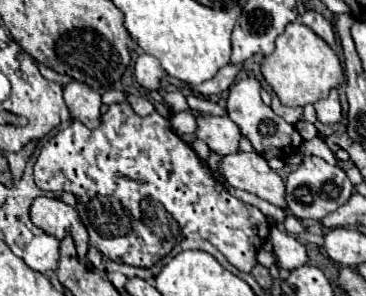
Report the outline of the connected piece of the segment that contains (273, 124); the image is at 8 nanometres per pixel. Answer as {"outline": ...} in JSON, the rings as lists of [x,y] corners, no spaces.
{"outline":[[[248,76],[248,78],[232,84],[228,100],[226,100],[226,116],[240,126],[242,136],[246,136],[252,142],[254,150],[260,156],[264,156],[266,160],[268,158],[288,160],[292,154],[298,152],[298,148],[302,144],[302,136],[298,134],[298,130],[292,124],[288,124],[278,114],[274,114],[274,110],[262,102],[260,92],[262,92],[262,84],[254,76]]]}

